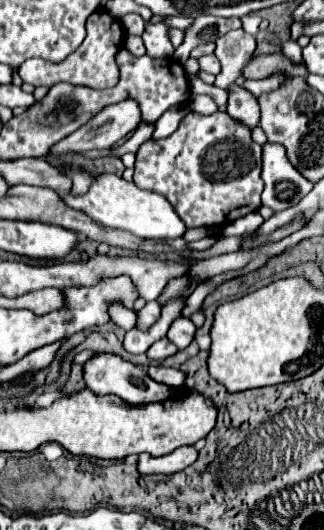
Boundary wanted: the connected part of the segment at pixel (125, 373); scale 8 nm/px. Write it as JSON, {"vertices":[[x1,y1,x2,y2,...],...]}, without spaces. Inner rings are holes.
{"vertices":[[96,354,92,360,88,360,84,364,84,380,86,380,86,386,94,394,114,394,114,396,126,400,126,404,134,404,134,406,170,398,170,388,166,388,166,384,158,384,156,380,152,380,146,374,144,366,130,364,114,354]]}

